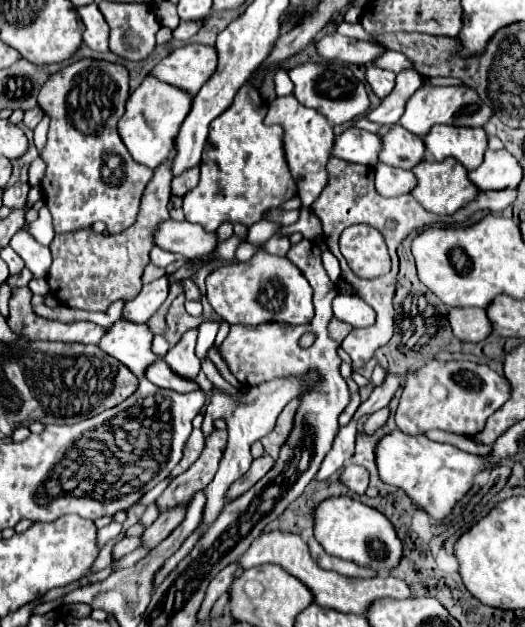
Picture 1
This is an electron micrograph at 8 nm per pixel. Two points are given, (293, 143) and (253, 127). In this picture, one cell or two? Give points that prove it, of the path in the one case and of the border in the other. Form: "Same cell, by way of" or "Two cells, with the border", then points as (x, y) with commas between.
Two cells, with the border (269, 104), (264, 123), (269, 126), (280, 126), (284, 130), (282, 139), (284, 155), (286, 163), (290, 168), (290, 173), (297, 185), (297, 194)

